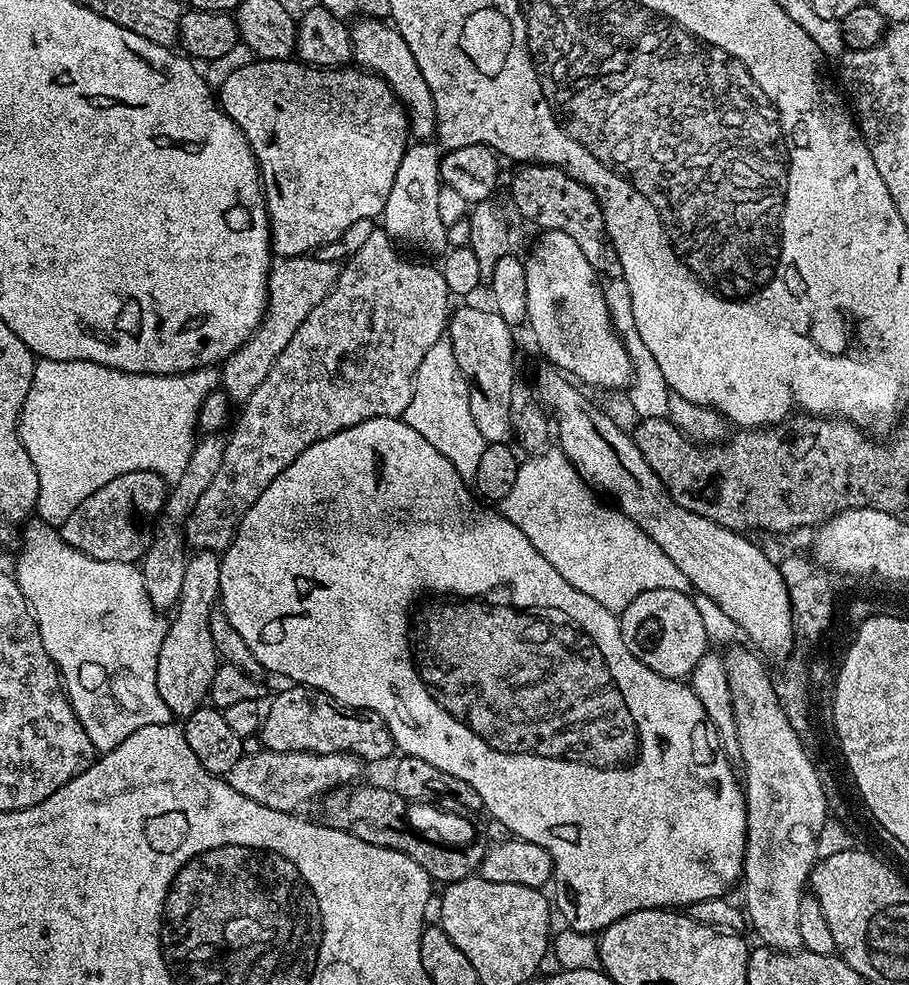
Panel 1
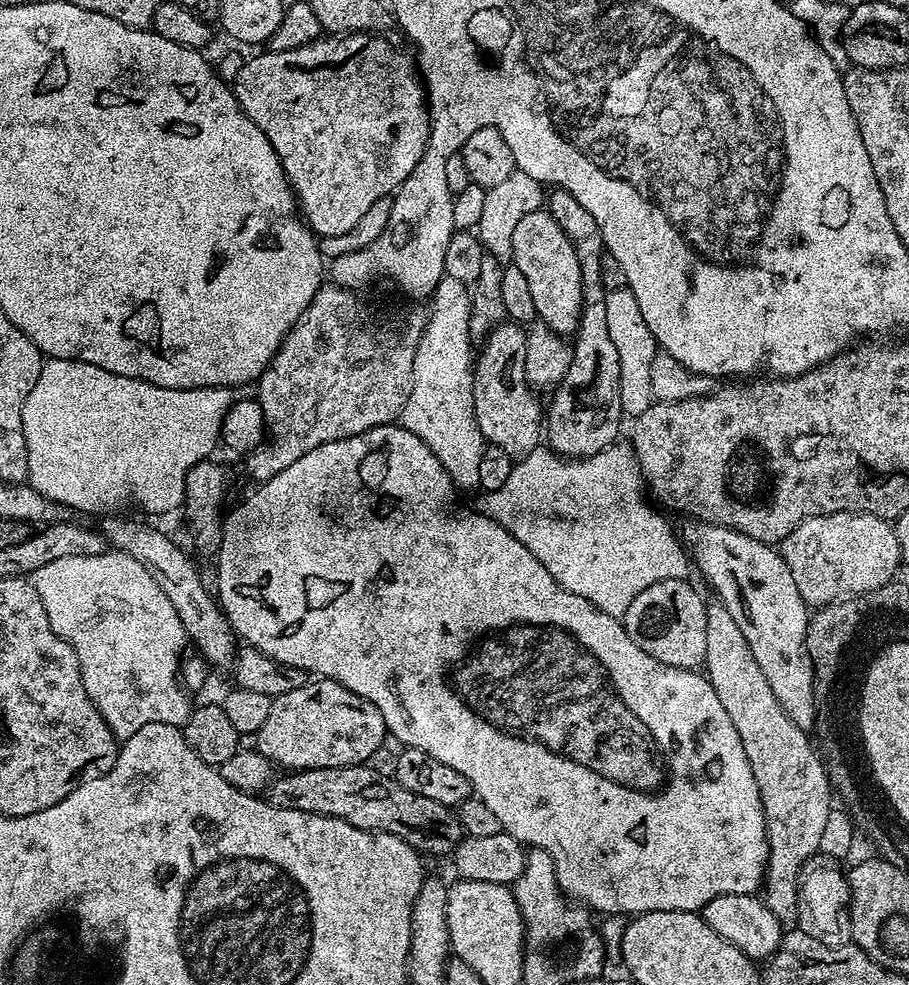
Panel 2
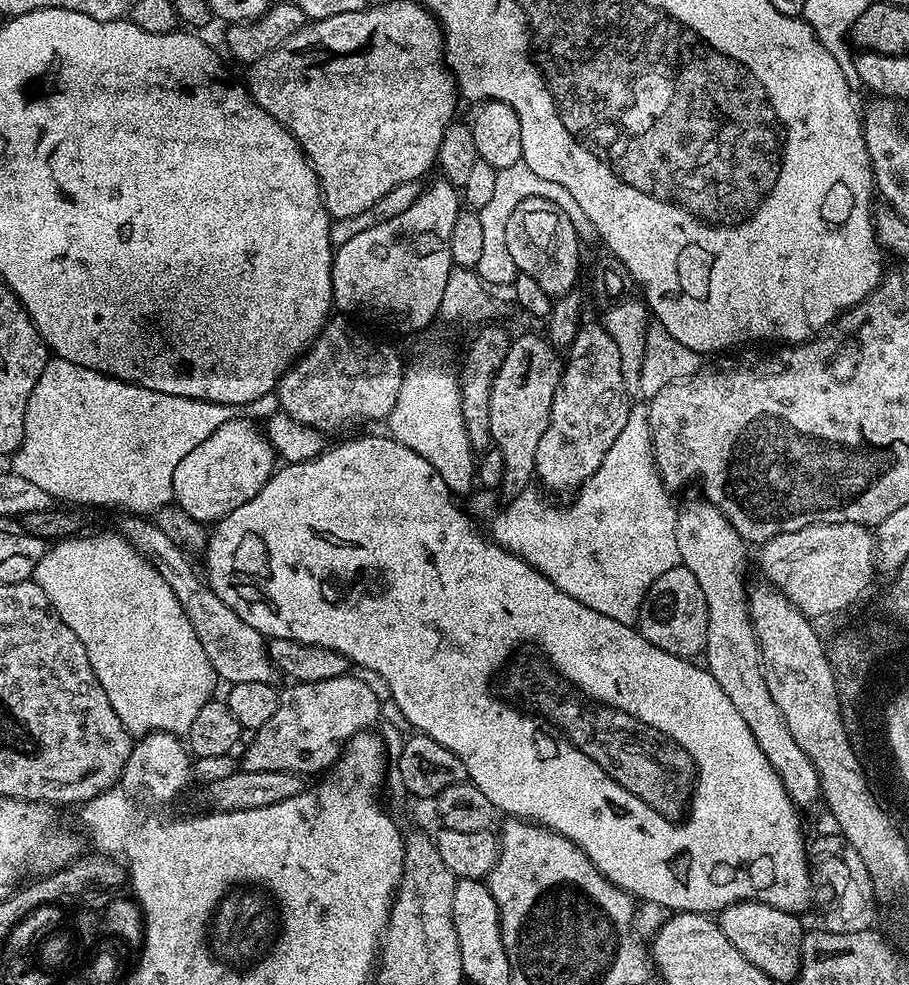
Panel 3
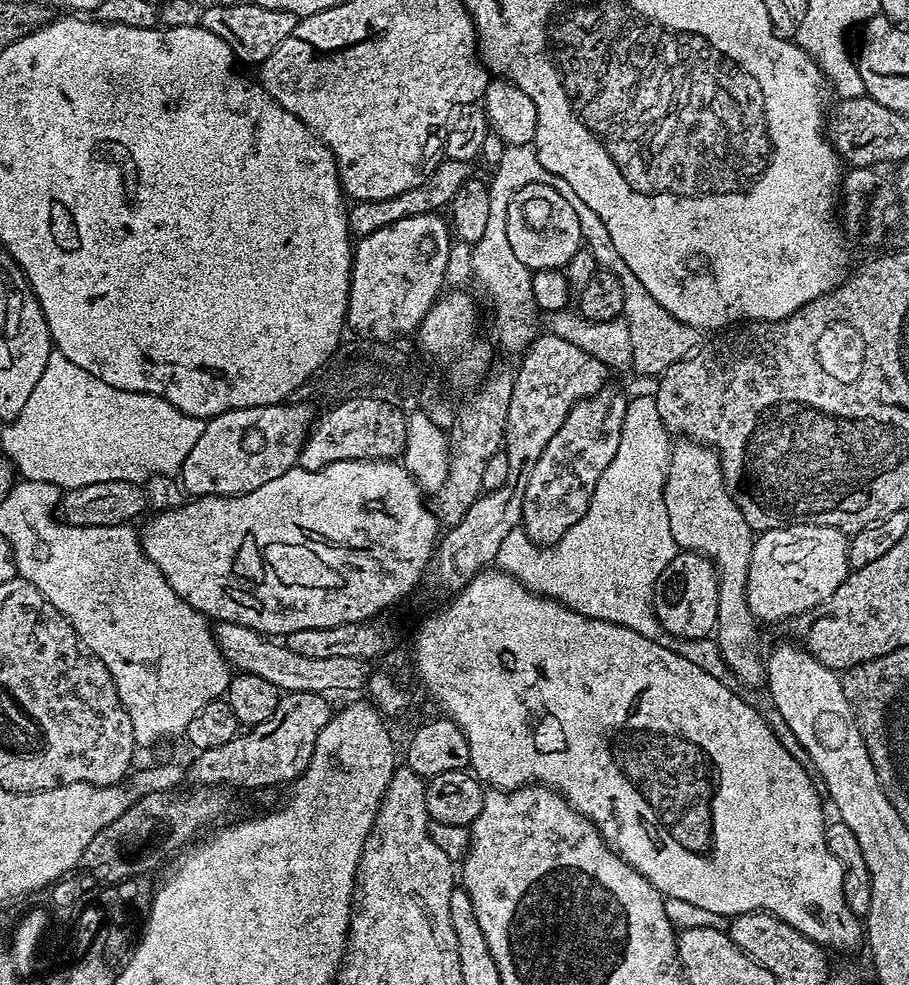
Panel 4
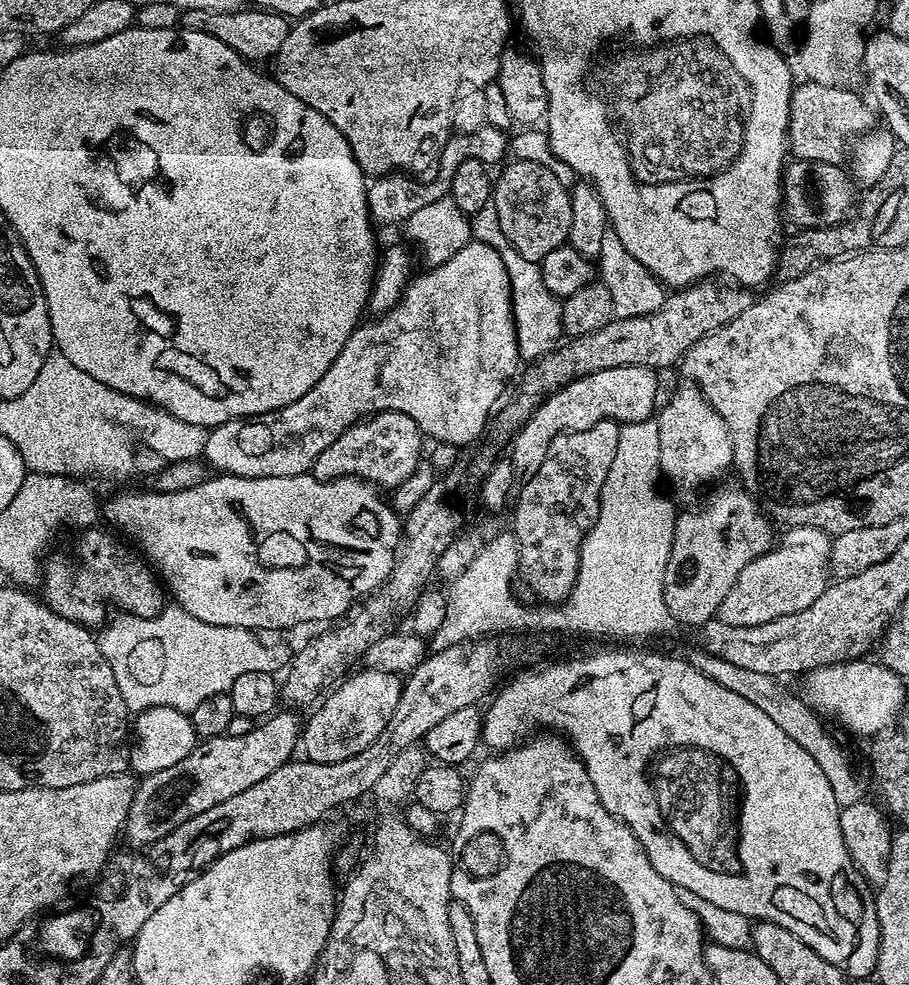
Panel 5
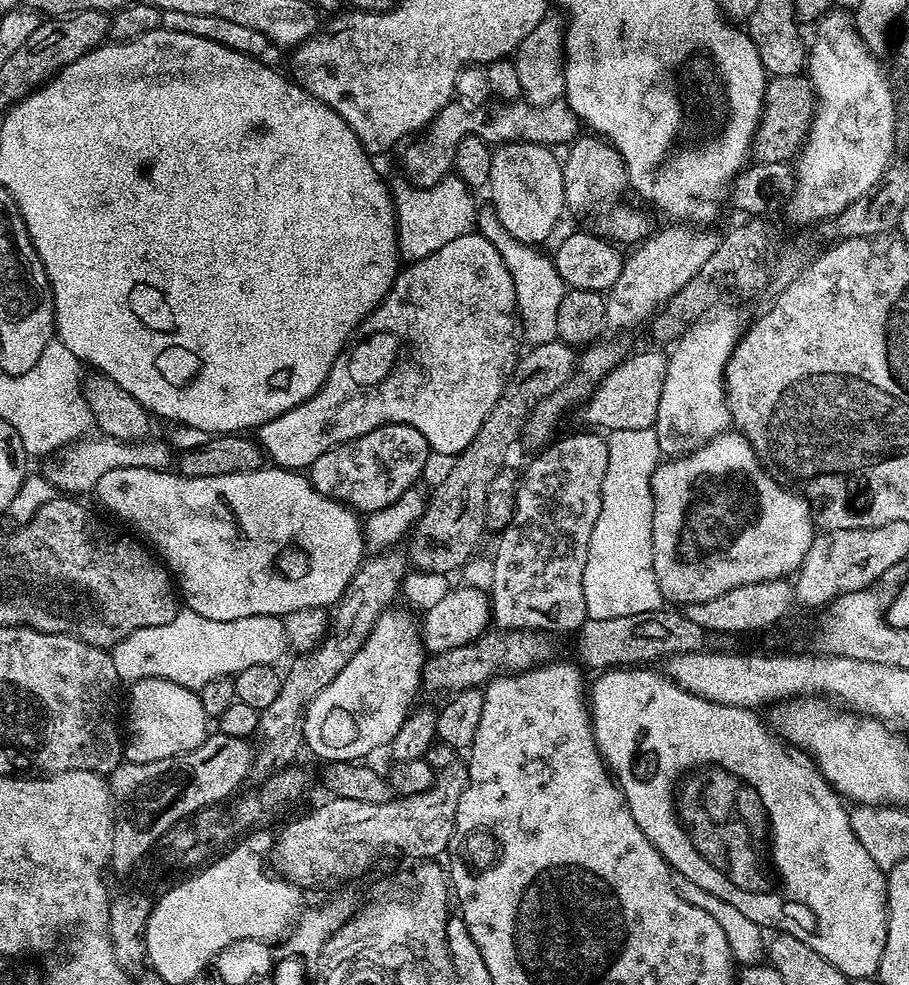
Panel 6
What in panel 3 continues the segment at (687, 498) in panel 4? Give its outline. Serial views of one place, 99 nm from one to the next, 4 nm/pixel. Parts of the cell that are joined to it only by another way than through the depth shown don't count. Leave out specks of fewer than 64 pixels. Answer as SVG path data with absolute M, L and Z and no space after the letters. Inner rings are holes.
M706 499L688 500L679 505L676 514L676 537L678 538L678 554L680 564L698 578L698 586L702 586L702 595L706 598L706 646L702 656L706 667L722 686L726 698L734 702L734 710L742 714L742 722L750 726L750 732L762 746L762 754L774 766L782 786L792 803L797 806L812 804L821 799L820 779L814 770L814 762L806 758L802 746L794 742L794 734L790 734L790 726L786 726L786 718L782 718L782 710L774 706L774 698L770 698L770 690L766 686L764 667L760 661L758 638L754 634L754 626L748 609L749 585L744 585L744 575L748 572L749 545L730 526L730 522Z

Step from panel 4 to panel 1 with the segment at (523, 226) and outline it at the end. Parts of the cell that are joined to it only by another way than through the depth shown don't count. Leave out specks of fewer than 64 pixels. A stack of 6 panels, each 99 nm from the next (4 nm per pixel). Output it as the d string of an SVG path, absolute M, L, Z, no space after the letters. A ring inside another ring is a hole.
M541 231L539 235L532 253L524 260L524 269L526 324L532 327L541 354L551 367L581 385L627 389L632 381L630 355L612 325L597 265L586 262L586 254L567 234Z

